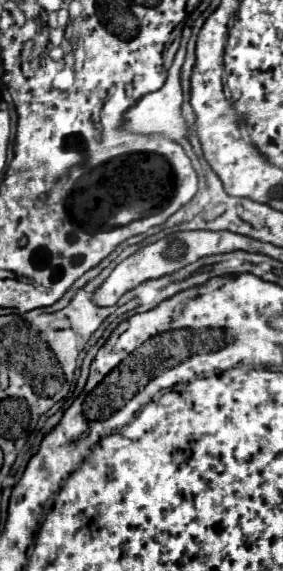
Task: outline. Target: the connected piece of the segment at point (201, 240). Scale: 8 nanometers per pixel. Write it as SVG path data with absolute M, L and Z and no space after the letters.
M176 232L168 238L162 238L154 244L148 244L144 248L140 248L136 254L132 254L130 258L126 258L124 262L120 262L110 278L96 290L96 304L98 306L114 306L120 296L124 296L128 290L134 290L136 286L140 286L146 280L154 280L154 278L162 278L168 274L174 274L176 270L204 258L204 256L212 256L212 254L226 254L226 252L234 252L234 250L244 250L244 252L254 252L254 238L242 236L242 234L234 234L234 232Z

